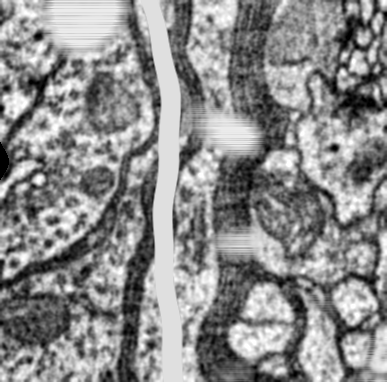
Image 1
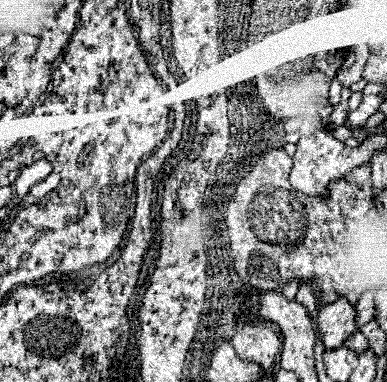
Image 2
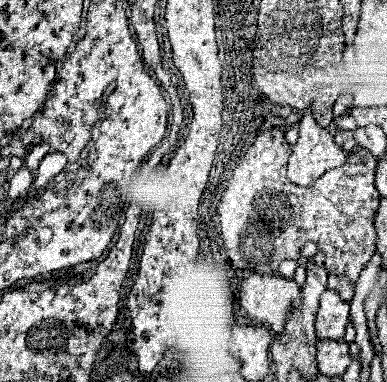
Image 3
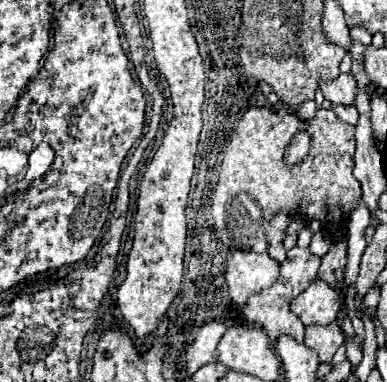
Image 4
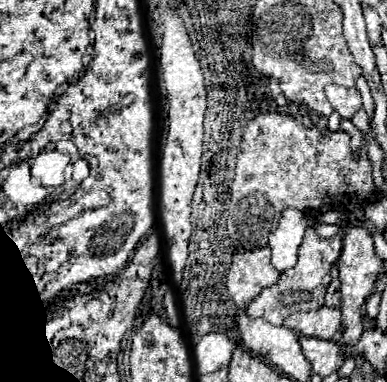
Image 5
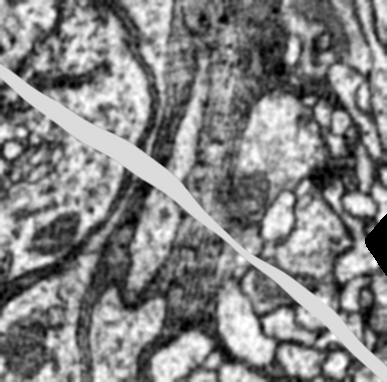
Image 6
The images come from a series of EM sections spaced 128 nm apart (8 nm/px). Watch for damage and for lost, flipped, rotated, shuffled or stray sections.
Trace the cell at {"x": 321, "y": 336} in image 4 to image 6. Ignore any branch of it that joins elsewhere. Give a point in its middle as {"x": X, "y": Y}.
{"x": 304, "y": 363}

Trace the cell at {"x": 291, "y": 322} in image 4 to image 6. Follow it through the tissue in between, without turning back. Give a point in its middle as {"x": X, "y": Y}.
{"x": 303, "y": 265}

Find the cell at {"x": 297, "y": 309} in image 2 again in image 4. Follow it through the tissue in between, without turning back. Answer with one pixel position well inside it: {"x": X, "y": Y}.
{"x": 246, "y": 273}

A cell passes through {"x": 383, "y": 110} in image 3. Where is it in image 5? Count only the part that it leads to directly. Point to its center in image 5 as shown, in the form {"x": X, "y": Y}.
{"x": 345, "y": 100}

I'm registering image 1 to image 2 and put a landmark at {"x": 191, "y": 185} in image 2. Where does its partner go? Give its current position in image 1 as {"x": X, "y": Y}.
{"x": 195, "y": 176}

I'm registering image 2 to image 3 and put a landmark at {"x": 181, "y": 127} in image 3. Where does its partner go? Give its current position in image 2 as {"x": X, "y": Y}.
{"x": 182, "y": 131}

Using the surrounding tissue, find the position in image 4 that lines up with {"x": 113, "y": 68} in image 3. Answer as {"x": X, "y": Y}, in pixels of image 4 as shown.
{"x": 95, "y": 60}

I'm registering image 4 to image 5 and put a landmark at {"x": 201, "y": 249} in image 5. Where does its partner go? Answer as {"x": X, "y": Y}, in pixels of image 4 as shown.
{"x": 195, "y": 241}

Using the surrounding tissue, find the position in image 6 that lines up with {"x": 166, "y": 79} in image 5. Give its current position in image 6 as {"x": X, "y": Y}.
{"x": 182, "y": 51}

